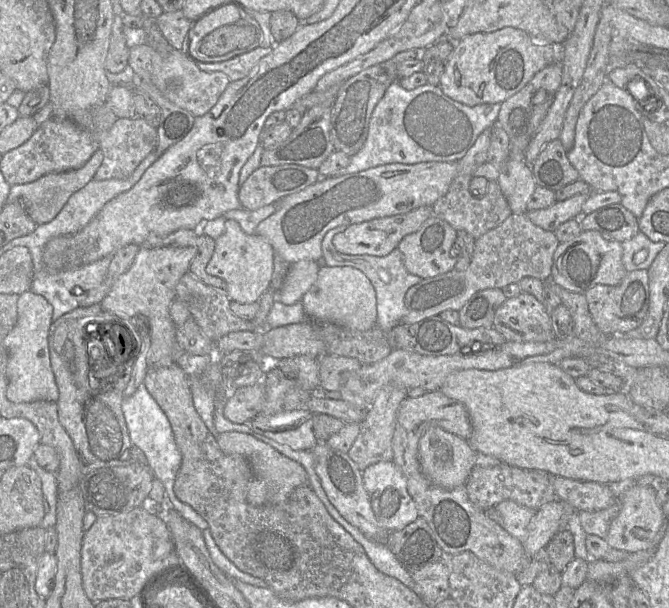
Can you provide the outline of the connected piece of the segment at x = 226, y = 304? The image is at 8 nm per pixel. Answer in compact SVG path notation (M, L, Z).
M190 271L179 280L175 299L186 305L191 317L212 342L230 332L255 329L252 321L243 320L232 312L231 300L224 291L206 285Z

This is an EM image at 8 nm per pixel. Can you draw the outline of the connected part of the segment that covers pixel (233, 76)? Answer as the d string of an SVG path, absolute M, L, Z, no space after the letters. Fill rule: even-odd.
M258 47L250 52L241 54L232 59L217 63L206 63L195 60L195 64L205 72L223 72L229 80L235 81L247 76L266 55L270 54L273 47Z

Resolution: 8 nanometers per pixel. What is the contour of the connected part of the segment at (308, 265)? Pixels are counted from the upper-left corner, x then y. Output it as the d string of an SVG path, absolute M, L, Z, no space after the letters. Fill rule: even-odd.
M300 260L291 265L277 298L286 305L301 302L319 273L319 265L313 260Z

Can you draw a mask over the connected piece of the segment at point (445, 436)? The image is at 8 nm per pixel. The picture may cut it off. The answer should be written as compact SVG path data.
M435 425L429 426L419 440L418 457L423 474L431 483L445 489L466 484L476 466L477 453L468 440Z

